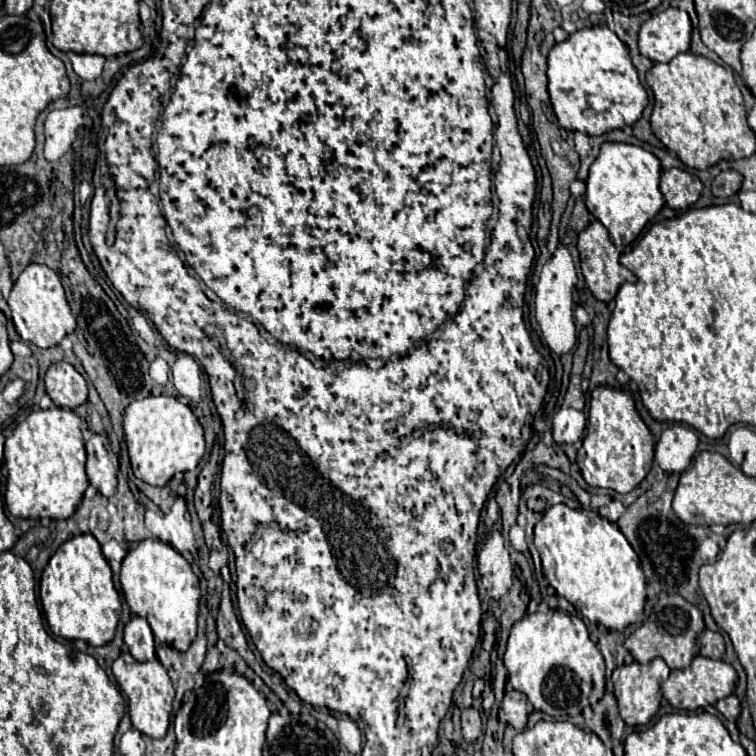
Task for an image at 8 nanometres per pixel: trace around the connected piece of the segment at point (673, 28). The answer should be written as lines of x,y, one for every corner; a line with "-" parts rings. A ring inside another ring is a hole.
667,8
641,24
639,30
639,52
653,62
669,62
673,56
687,52
691,44
691,20
685,10

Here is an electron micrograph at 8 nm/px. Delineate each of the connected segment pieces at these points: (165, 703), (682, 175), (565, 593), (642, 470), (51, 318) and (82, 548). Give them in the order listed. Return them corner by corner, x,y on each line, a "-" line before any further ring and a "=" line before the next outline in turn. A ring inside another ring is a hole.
123,652
113,662
113,674
117,678
121,692
127,696
133,728
141,730
145,736
163,738
167,728
169,728
169,716
171,716
171,710
173,710
175,690
173,690
169,676
167,676
167,670
161,666
161,662
159,660
137,662
129,652
=
671,168
665,170
661,176
661,194
665,200
665,205
673,210
685,211
689,206
693,206
703,192
703,182
699,176
=
557,504
551,506
541,518
541,522
535,526
533,542
541,554
543,572
549,584
557,590
559,596
567,598
585,618
619,632
625,630
629,624
639,624
643,620
645,574
641,570
635,550
631,548
617,524
601,518
598,512
=
597,386
591,392
589,404
589,426
583,438
583,448
577,452
576,463
589,486
611,488
627,494
639,486
653,464
653,436
643,424
635,404
627,392
=
29,264
13,284
9,296
11,318
19,336
39,348
51,348
63,340
63,336
75,330
75,318
65,298
59,274
45,264
=
79,534
57,548
41,574
39,598
49,630
55,636
67,640
85,640
91,646
105,646
113,640
119,622
121,600
113,586
111,566
105,560
95,536

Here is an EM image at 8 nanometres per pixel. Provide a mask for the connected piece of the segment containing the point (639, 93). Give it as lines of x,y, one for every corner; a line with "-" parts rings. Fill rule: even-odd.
607,26
575,30
567,40
555,44
547,56
547,78
553,112
567,130
599,136
615,128
635,124
649,102
647,90
637,78
625,44

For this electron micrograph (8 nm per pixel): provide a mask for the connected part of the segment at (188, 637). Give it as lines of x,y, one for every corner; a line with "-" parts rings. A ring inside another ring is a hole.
141,540
131,548
121,566
121,590
133,614
143,616
159,642
177,650
187,650
197,632
199,610
199,578
193,574
191,564
169,544
161,540

